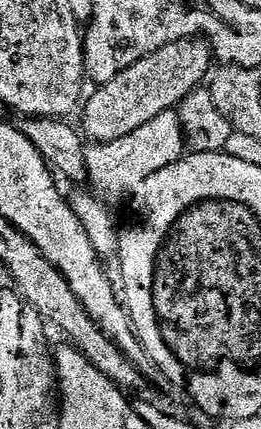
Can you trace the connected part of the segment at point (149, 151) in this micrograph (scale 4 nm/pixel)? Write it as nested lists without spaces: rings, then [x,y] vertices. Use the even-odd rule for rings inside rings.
[[[170,111],[152,118],[146,128],[139,127],[129,135],[109,143],[86,146],[84,162],[90,186],[99,187],[100,191],[107,195],[121,195],[131,188],[134,190],[158,168],[157,153],[166,147],[169,137],[178,135],[179,132],[176,114]]]

